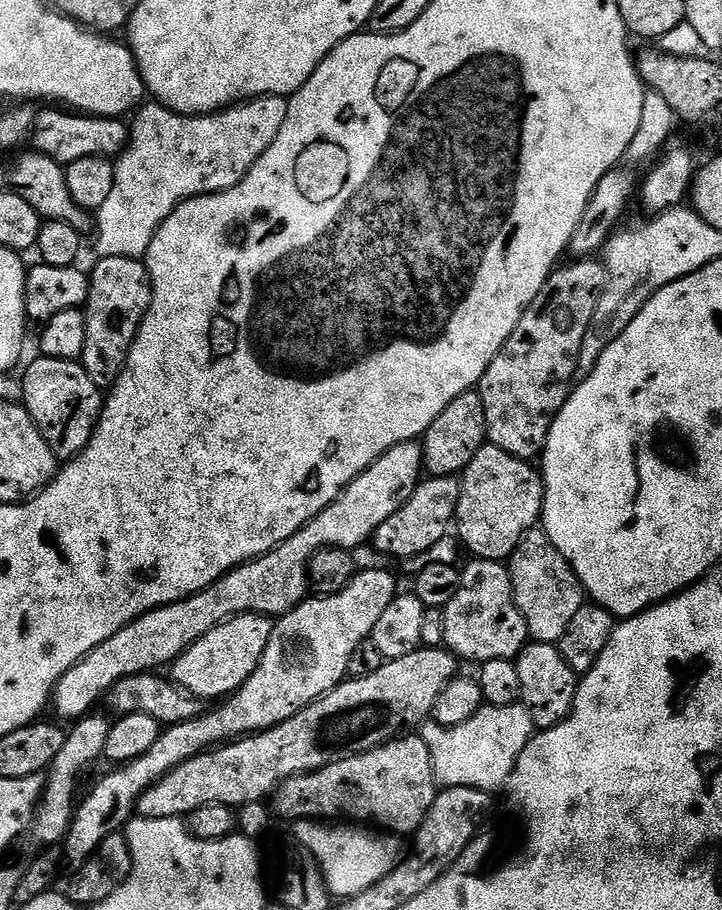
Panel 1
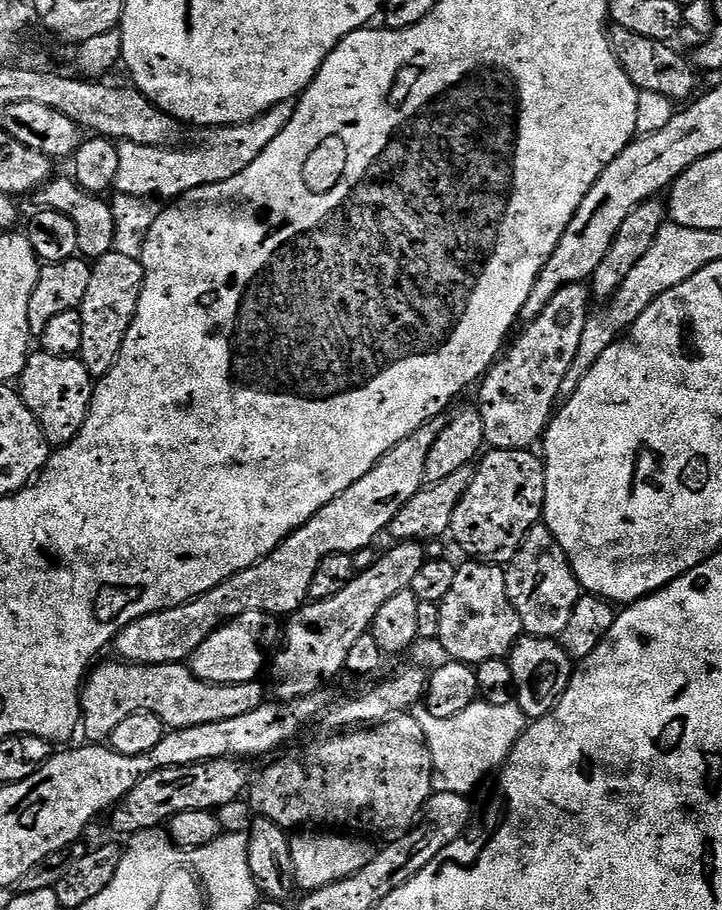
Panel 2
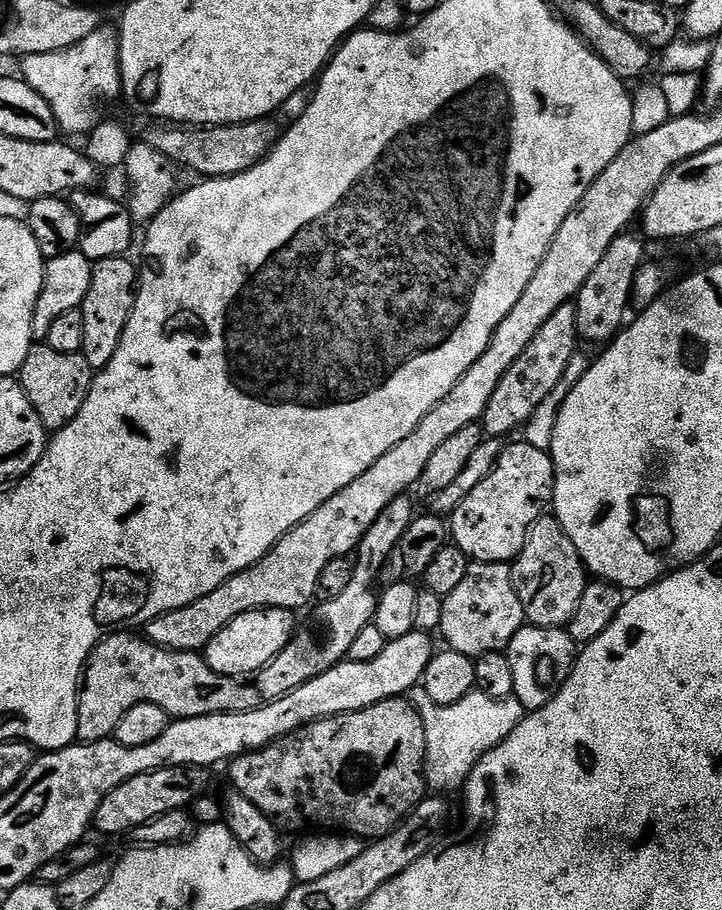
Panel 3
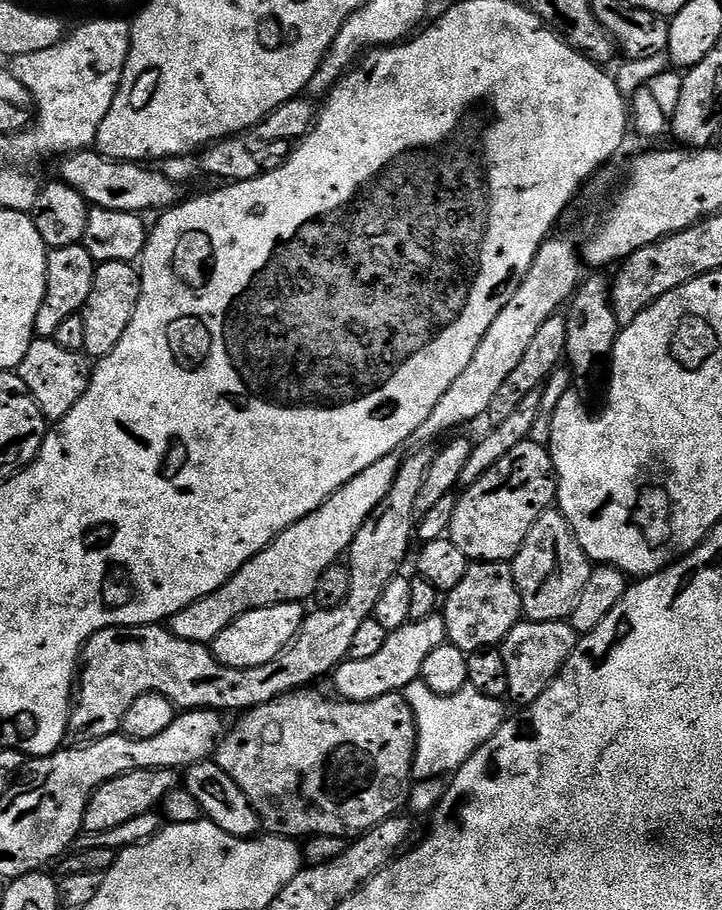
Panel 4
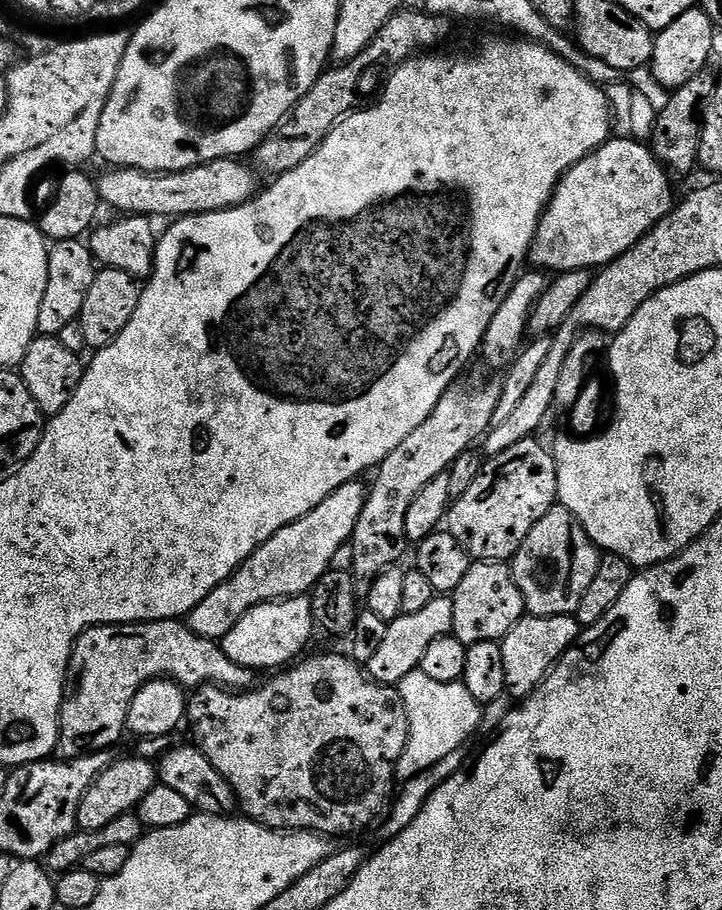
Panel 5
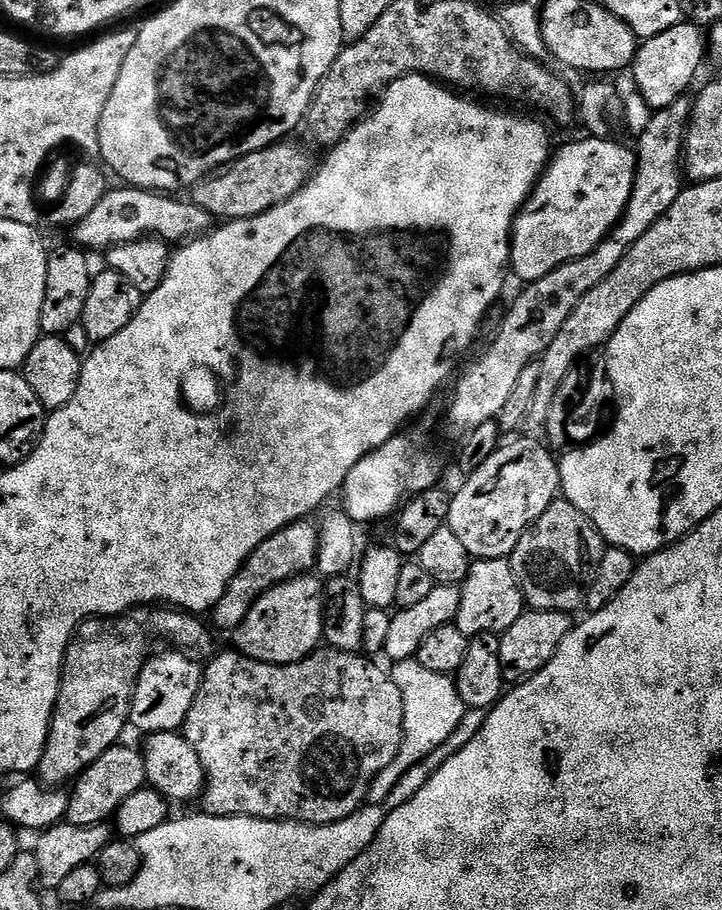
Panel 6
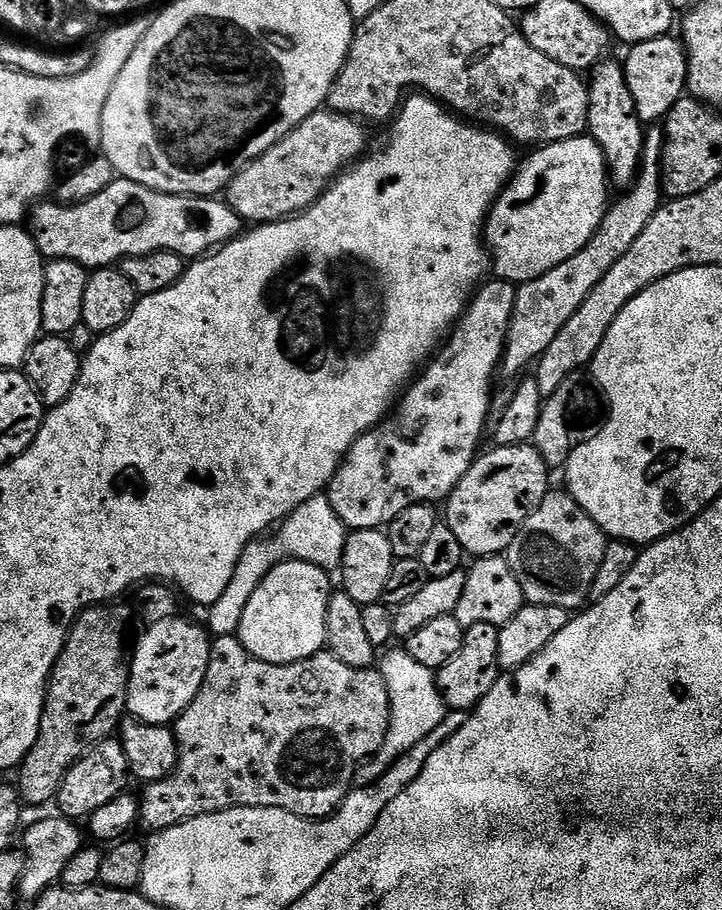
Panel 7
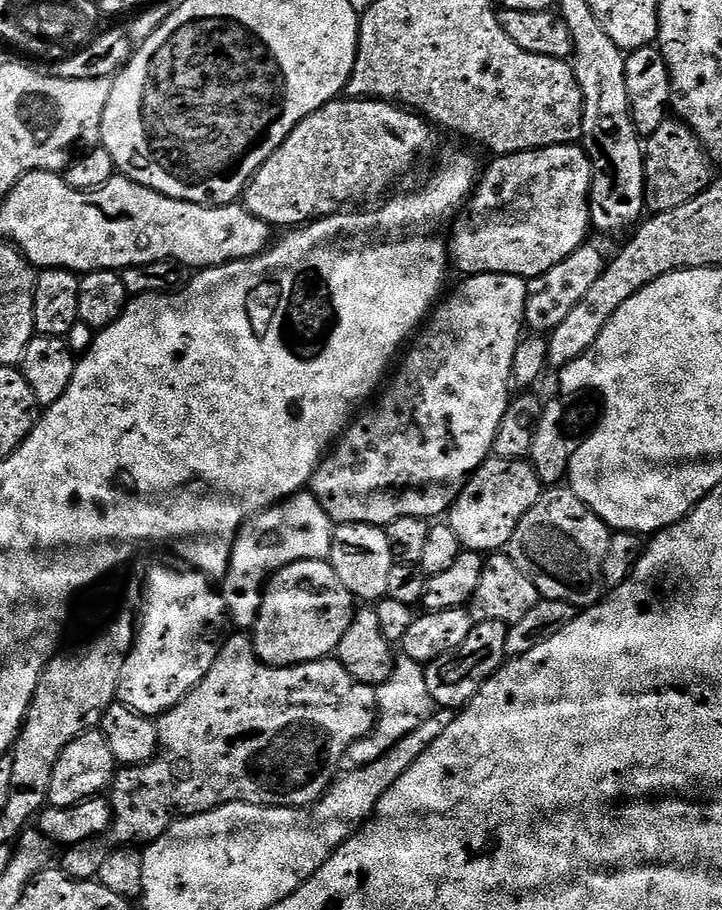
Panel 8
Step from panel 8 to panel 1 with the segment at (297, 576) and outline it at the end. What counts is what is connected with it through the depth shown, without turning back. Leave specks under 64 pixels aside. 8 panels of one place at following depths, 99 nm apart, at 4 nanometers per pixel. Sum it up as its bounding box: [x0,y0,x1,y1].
[170,616,274,701]

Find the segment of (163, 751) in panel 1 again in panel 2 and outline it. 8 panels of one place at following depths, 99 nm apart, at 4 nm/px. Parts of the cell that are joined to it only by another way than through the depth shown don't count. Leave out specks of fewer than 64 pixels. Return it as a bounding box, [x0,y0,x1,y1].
[276,540,428,701]

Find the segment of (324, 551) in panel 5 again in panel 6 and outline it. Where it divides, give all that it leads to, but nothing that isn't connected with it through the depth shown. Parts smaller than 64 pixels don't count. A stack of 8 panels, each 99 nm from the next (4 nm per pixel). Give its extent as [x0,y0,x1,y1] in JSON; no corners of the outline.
[210,519,320,634]

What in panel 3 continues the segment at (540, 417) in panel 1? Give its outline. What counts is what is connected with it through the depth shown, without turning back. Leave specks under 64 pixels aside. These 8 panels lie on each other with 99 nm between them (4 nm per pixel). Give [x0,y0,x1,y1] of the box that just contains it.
[482,303,578,438]

